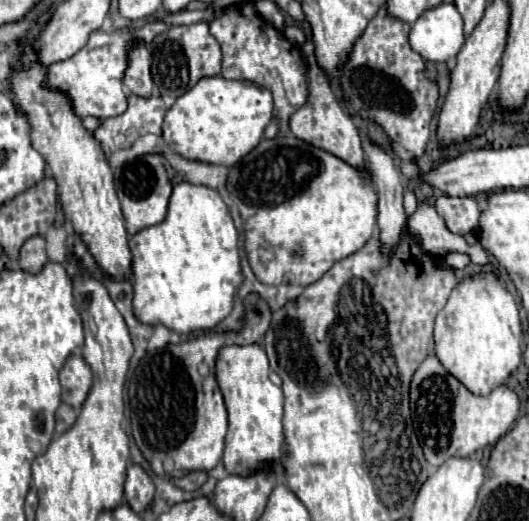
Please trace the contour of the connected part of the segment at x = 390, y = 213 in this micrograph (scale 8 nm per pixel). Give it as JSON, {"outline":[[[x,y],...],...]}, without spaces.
{"outline":[[[368,139],[364,141],[364,151],[368,155],[368,165],[372,167],[372,175],[376,175],[376,189],[380,195],[380,203],[378,203],[378,239],[380,239],[380,253],[384,257],[392,257],[396,253],[398,243],[402,241],[402,235],[408,229],[408,217],[404,213],[402,207],[402,197],[404,197],[404,177],[400,175],[396,161],[392,155],[386,155],[386,151],[382,151],[380,147],[372,145]]]}

